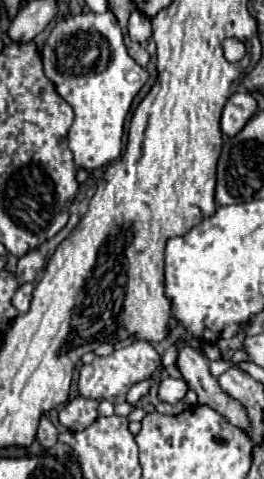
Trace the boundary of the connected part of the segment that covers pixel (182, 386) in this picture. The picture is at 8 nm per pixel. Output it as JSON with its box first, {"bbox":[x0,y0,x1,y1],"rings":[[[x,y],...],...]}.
{"bbox":[158,377,188,403],"rings":[[[164,377],[158,389],[158,399],[164,403],[178,403],[188,391],[188,383],[182,379],[172,379],[172,377]]]}

